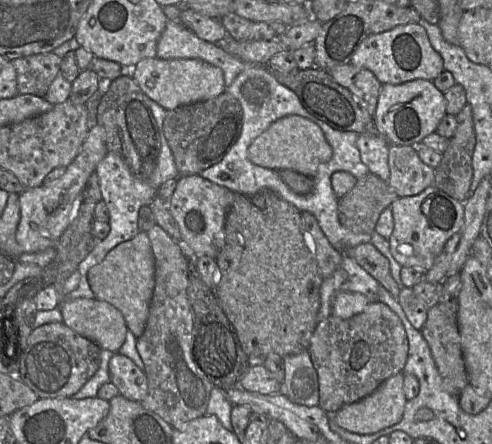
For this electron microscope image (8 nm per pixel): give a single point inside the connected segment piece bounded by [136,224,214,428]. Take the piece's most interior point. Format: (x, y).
(179, 391)

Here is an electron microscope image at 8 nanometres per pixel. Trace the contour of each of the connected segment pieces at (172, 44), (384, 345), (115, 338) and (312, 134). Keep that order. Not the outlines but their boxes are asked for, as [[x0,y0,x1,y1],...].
[[157,21,262,88],[308,301,408,414],[59,295,128,353],[248,115,332,178]]

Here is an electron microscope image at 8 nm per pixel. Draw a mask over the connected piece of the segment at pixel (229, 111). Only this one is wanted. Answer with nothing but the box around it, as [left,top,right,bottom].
[163,91,242,176]

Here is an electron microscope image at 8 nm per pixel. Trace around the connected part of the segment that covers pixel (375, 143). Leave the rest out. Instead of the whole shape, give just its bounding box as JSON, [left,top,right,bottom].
[356,134,390,182]

